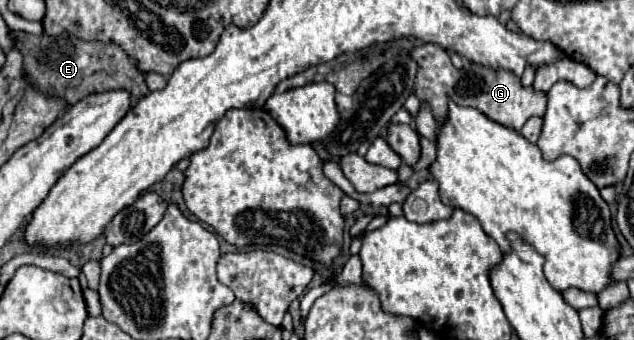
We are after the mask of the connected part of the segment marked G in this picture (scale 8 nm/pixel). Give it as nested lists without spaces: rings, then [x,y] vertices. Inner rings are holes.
[[[435,43],[419,45],[413,49],[411,55],[419,65],[413,91],[421,101],[427,101],[433,107],[435,119],[441,119],[441,115],[445,115],[445,107],[449,99],[453,99],[457,105],[477,107],[479,111],[489,115],[489,119],[505,127],[513,127],[515,131],[519,131],[529,117],[545,115],[547,95],[543,91],[535,91],[533,87],[523,87],[521,79],[511,71],[483,67],[477,63],[469,63],[463,69],[455,69],[447,51]]]

